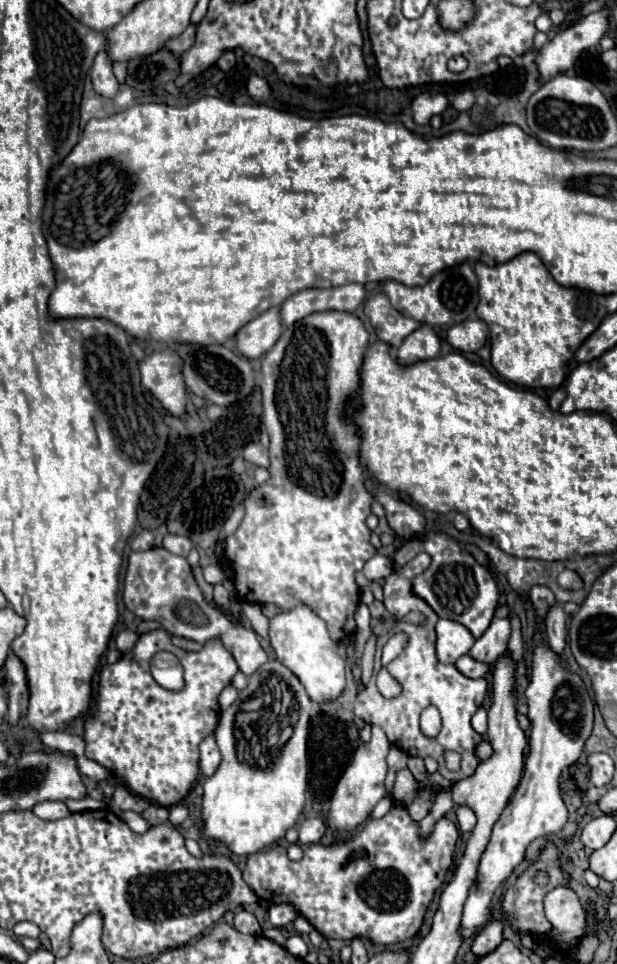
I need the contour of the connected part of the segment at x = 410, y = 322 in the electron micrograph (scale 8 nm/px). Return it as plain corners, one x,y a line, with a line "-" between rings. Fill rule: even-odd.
374,293
370,299
376,301
366,301
366,313
370,315
370,323
376,329
378,339
390,343
394,349
398,349
402,345
402,341
420,327
420,323
416,319
404,317
402,313
398,313
396,309
392,309
392,305
388,303
384,293

